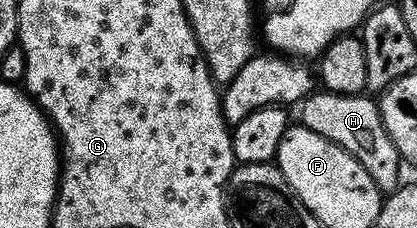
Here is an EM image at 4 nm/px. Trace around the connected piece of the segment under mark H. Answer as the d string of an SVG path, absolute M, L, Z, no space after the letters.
M315 91L302 102L301 108L301 124L309 131L317 131L317 135L337 143L346 153L353 155L353 159L357 159L357 163L361 163L361 167L369 171L380 193L386 195L399 188L401 158L393 139L389 139L389 131L385 131L379 106L374 100L370 101L367 95L354 97Z

